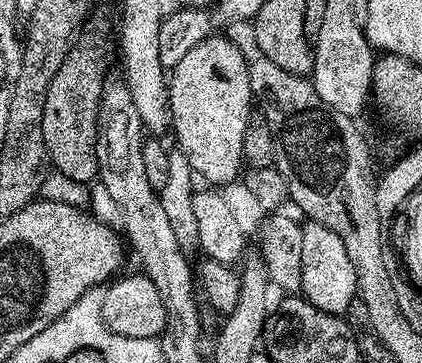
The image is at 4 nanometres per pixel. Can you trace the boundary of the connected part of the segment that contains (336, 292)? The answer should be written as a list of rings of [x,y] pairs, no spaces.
[[[314,222],[302,225],[301,234],[301,295],[317,310],[325,310],[334,316],[343,316],[347,307],[357,299],[355,287],[357,274],[353,274],[353,262],[349,262],[349,253],[345,251],[345,242],[329,230]]]

